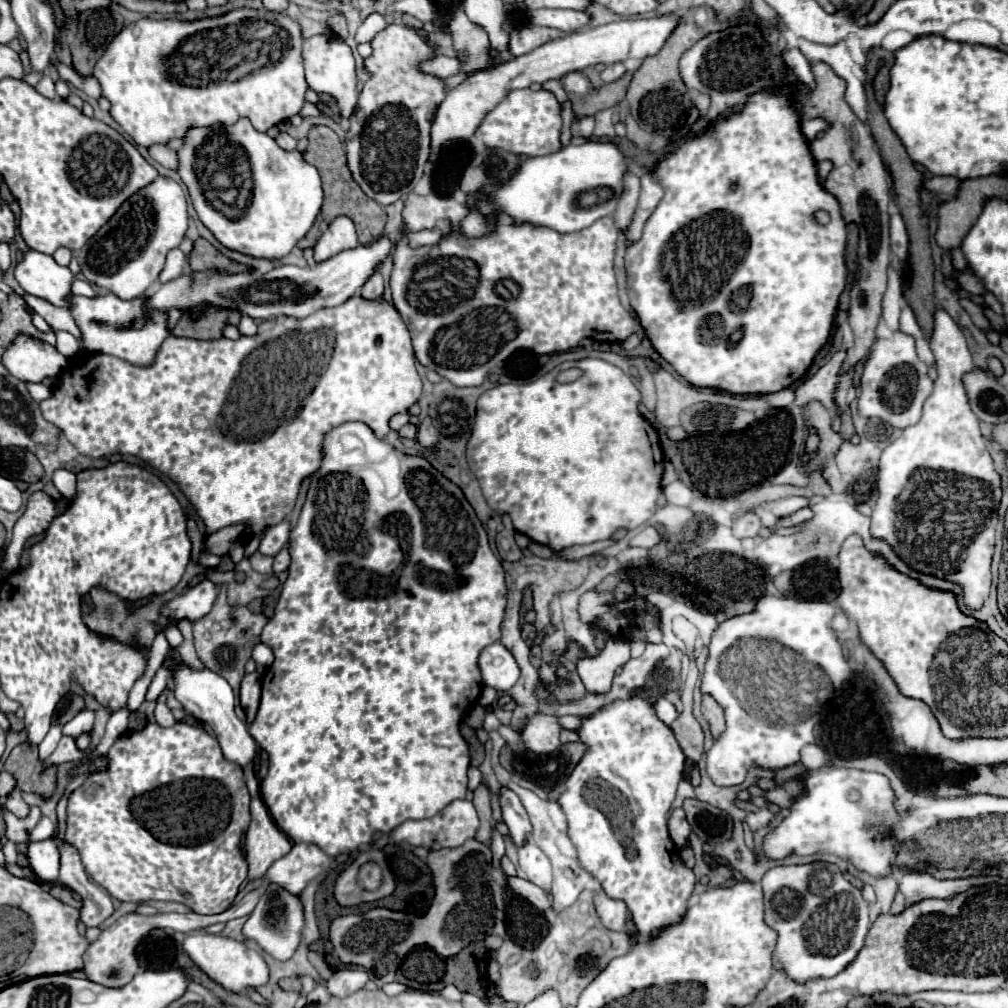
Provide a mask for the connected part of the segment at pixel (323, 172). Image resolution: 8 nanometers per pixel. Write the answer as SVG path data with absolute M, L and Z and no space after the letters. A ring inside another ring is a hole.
M312 126L310 132L308 132L308 140L310 140L310 146L304 152L304 158L306 158L306 162L310 162L320 172L320 178L322 178L324 204L322 204L320 216L324 216L324 224L330 224L338 216L348 216L356 224L358 242L364 244L364 246L370 244L384 230L384 224L386 224L384 208L378 202L374 202L372 198L368 198L360 190L360 186L354 182L352 172L348 168L344 144L340 142L340 138L328 126Z

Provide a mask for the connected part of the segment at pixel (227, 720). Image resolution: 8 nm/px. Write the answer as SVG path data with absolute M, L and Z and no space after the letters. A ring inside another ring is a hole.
M184 664L176 670L174 674L174 682L176 682L176 700L184 706L186 712L190 712L196 720L204 720L216 734L216 740L222 748L222 754L228 762L234 762L238 766L248 766L256 754L256 742L254 738L248 734L246 724L236 716L234 712L234 692L230 688L230 684L210 672L210 670L190 670Z

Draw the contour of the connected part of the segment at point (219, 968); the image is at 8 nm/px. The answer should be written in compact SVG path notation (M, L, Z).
M188 934L184 940L184 950L202 972L234 994L246 992L248 988L260 988L270 980L270 970L264 956L258 950L248 948L244 942L216 934Z

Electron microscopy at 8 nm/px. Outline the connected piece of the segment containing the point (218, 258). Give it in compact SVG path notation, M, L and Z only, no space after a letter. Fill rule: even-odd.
M198 238L194 242L194 248L188 256L188 264L192 270L234 270L234 272L242 272L246 270L240 264L230 262L226 256L222 256L210 242L206 242L204 238Z

